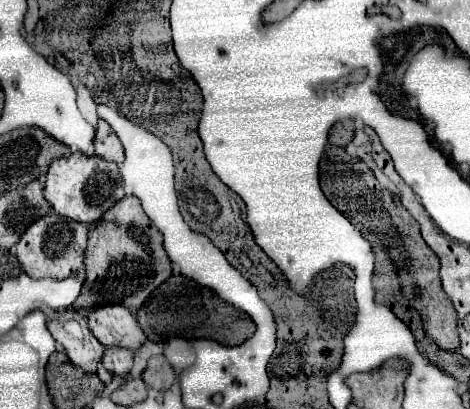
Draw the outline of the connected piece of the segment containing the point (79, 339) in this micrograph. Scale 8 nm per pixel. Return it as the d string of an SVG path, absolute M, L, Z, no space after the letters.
M68 311L60 321L50 321L48 329L56 343L60 343L66 351L72 365L86 373L96 373L104 355L104 347L90 333L86 321L68 319L68 315L72 315L72 311Z

